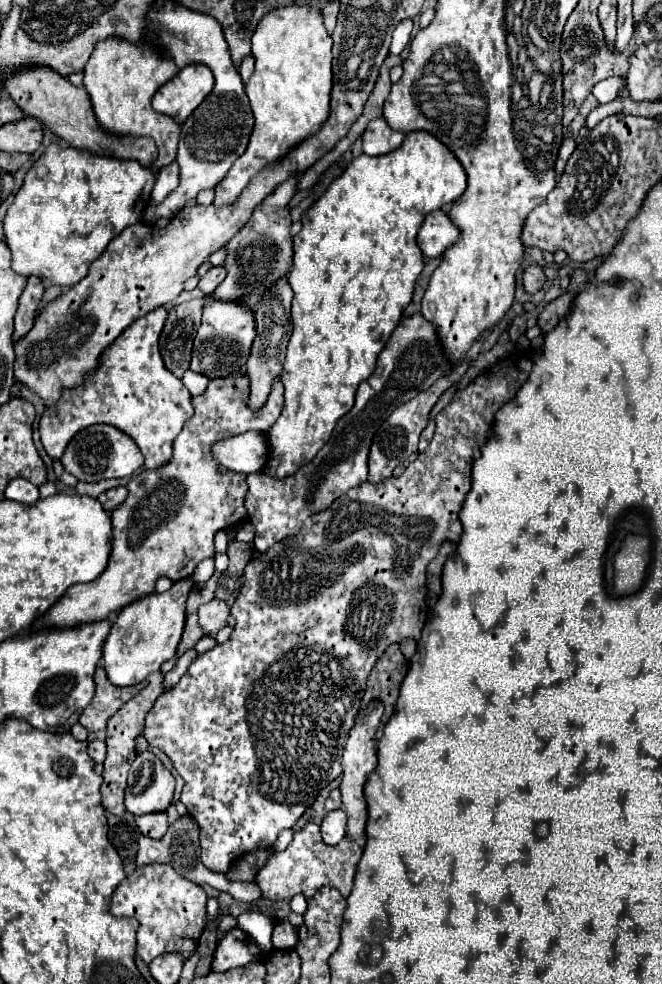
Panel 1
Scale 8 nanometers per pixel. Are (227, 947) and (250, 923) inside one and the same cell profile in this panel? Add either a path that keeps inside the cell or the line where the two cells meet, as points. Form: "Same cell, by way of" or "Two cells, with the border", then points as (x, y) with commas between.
Two cells, with the border (237, 927), (240, 930), (244, 930), (248, 936), (252, 937), (252, 940), (256, 941), (262, 957)

